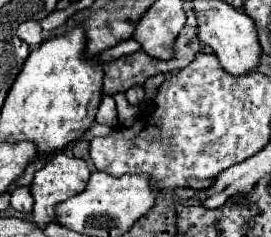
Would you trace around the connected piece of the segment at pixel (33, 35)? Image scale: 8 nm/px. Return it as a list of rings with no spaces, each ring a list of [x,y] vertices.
[[[26,20],[20,24],[18,28],[18,36],[28,44],[28,46],[40,46],[40,42],[44,40],[42,36],[42,26],[36,20]]]

